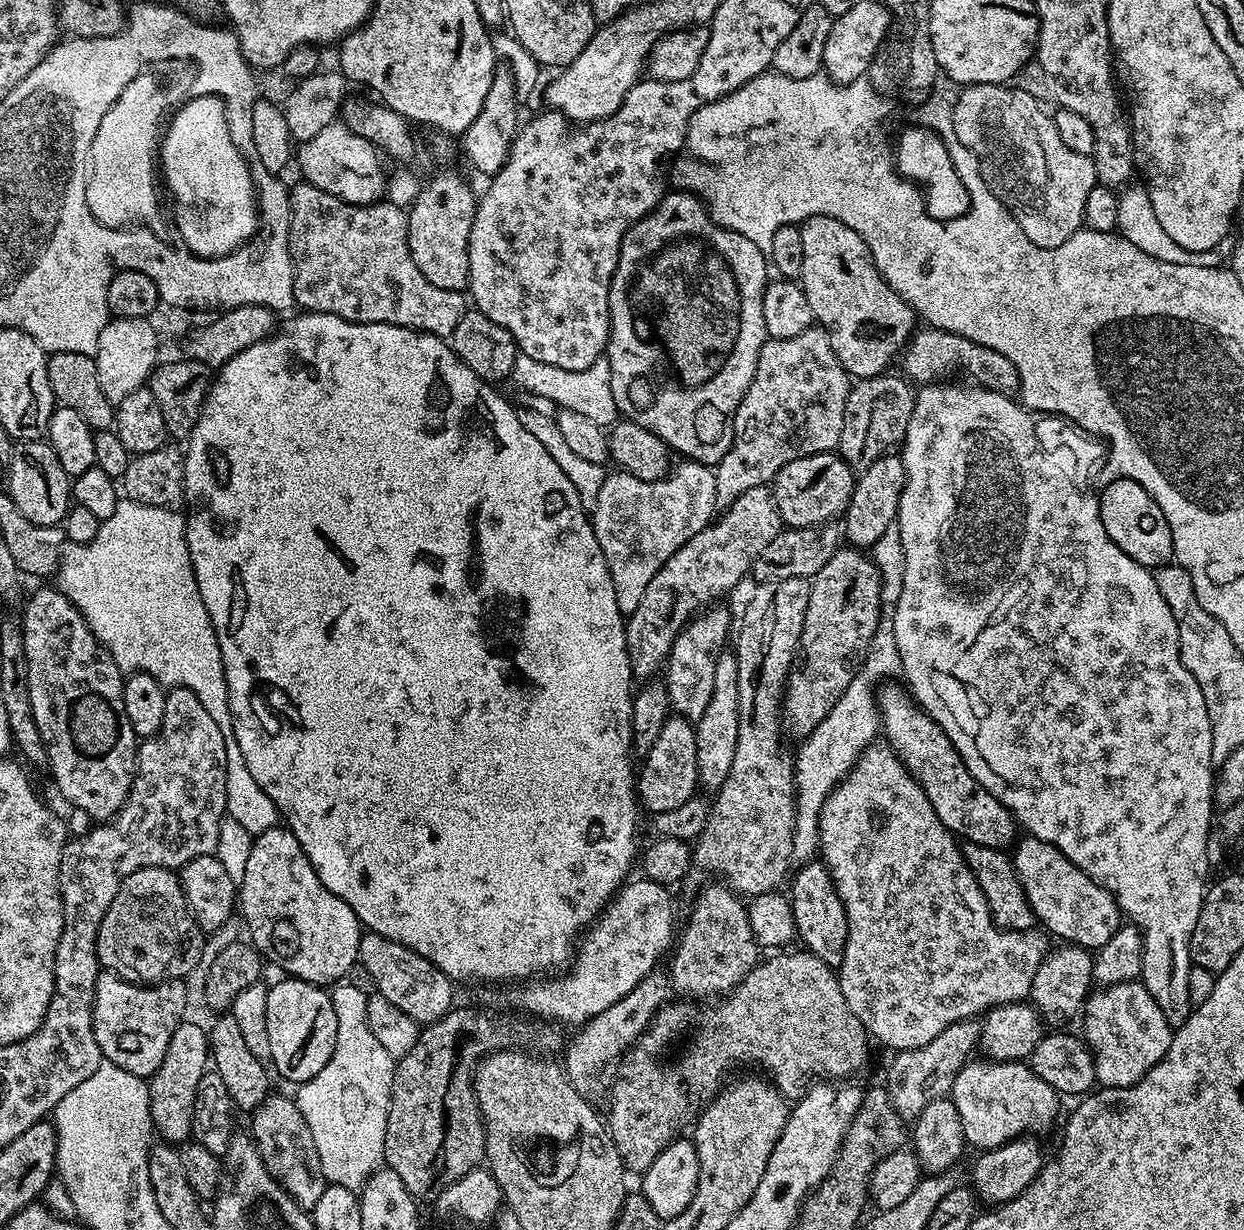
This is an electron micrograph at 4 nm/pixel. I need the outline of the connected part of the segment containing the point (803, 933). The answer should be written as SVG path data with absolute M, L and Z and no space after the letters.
M823 863L806 864L799 871L796 881L792 884L792 894L790 893L793 918L796 923L795 935L799 942L801 940L804 943L801 945L807 951L812 952L814 958L818 958L833 970L839 969L848 937L846 910L838 898L836 887L832 884L828 870Z

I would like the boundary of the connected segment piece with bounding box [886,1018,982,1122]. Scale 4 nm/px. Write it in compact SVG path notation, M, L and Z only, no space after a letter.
M979 1019L965 1020L962 1024L947 1028L938 1038L934 1038L934 1042L910 1052L901 1052L895 1057L897 1060L888 1068L886 1091L901 1120L915 1122L926 1106L935 1100L945 1099L951 1093L954 1078L958 1078L964 1065L969 1063L971 1056L968 1055L977 1051L981 1027Z

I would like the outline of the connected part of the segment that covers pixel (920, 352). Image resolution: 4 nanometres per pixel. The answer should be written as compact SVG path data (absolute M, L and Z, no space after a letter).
M924 326L913 331L911 340L904 345L902 364L903 360L903 375L916 386L944 382L951 377L948 376L951 372L964 371L969 376L965 376L969 381L975 382L981 388L988 388L991 392L1012 396L1020 390L1018 370L1014 370L1014 364L1006 358L1006 354L998 354L970 338L948 332L944 328Z

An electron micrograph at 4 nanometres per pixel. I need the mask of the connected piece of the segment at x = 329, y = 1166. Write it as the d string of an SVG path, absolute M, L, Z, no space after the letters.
M347 982L337 983L331 989L330 995L334 1014L338 1018L338 1038L334 1054L330 1054L330 1062L326 1062L326 1066L322 1066L322 1070L318 1070L314 1078L295 1089L294 1099L298 1110L302 1110L302 1118L306 1118L306 1126L310 1126L310 1134L318 1150L318 1167L325 1181L328 1184L359 1190L363 1188L368 1177L381 1167L384 1158L386 1118L396 1060L386 1054L386 1050L378 1043L378 1038L374 1038L374 1033L370 1031L366 1018L369 996Z

